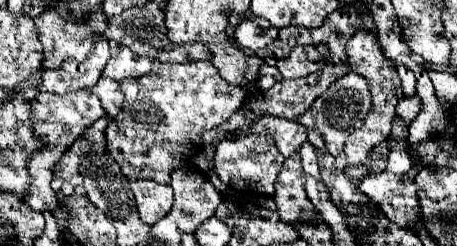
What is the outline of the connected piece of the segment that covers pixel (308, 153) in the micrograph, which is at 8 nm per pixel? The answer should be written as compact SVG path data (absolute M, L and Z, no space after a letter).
M306 142L300 150L300 156L302 156L302 168L306 174L314 176L316 180L320 180L320 174L318 174L318 156L314 152L314 146L310 142Z

